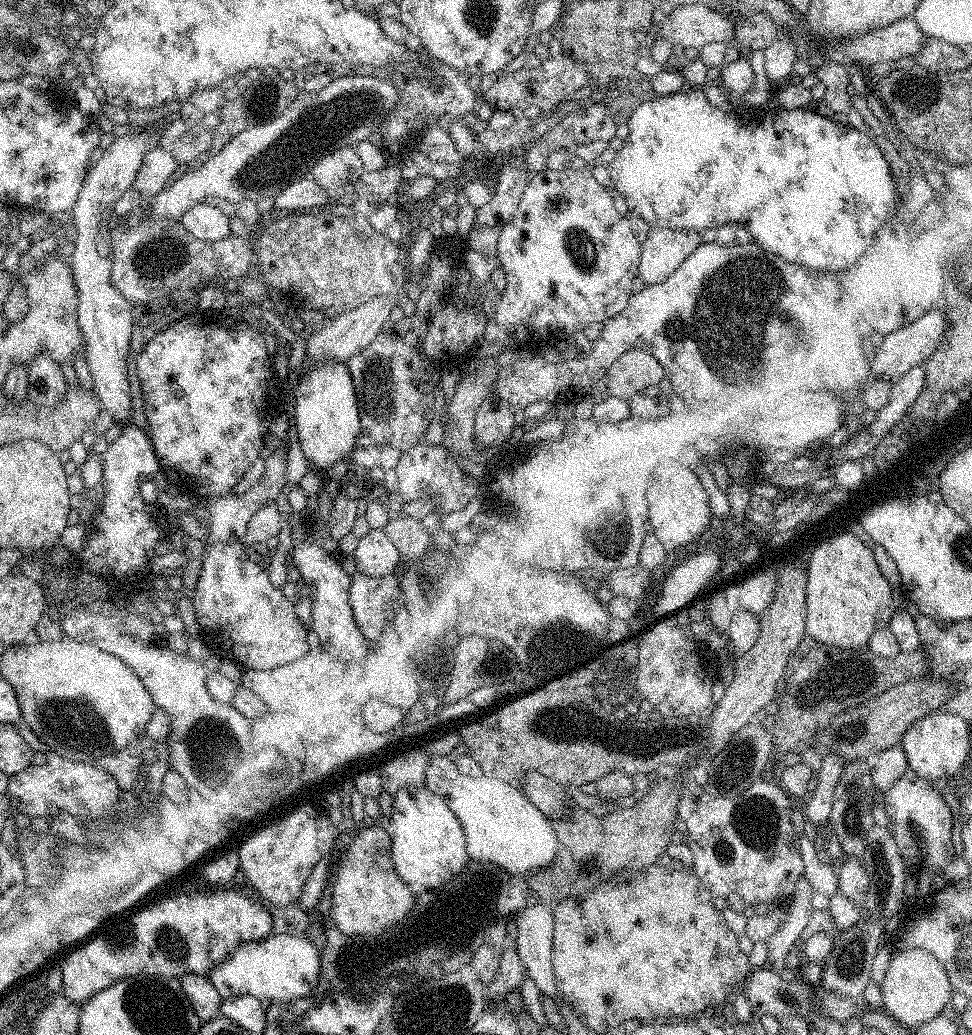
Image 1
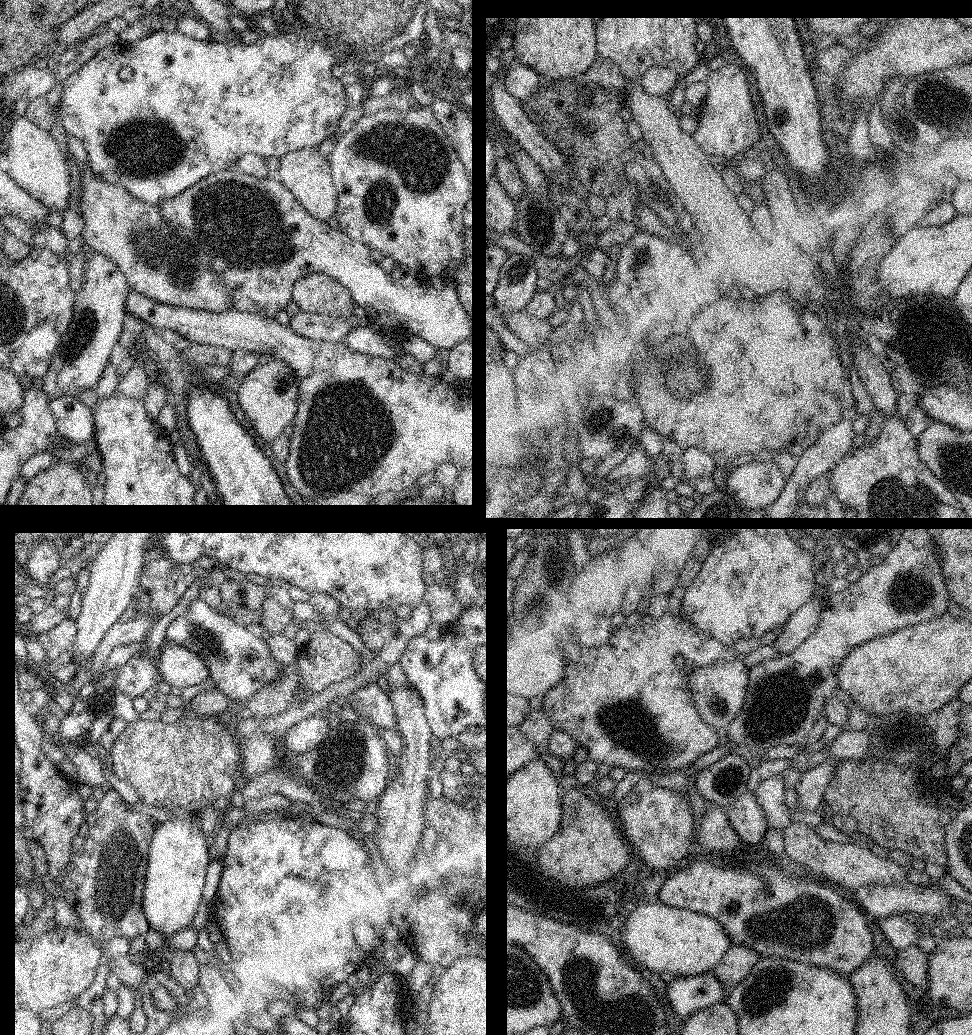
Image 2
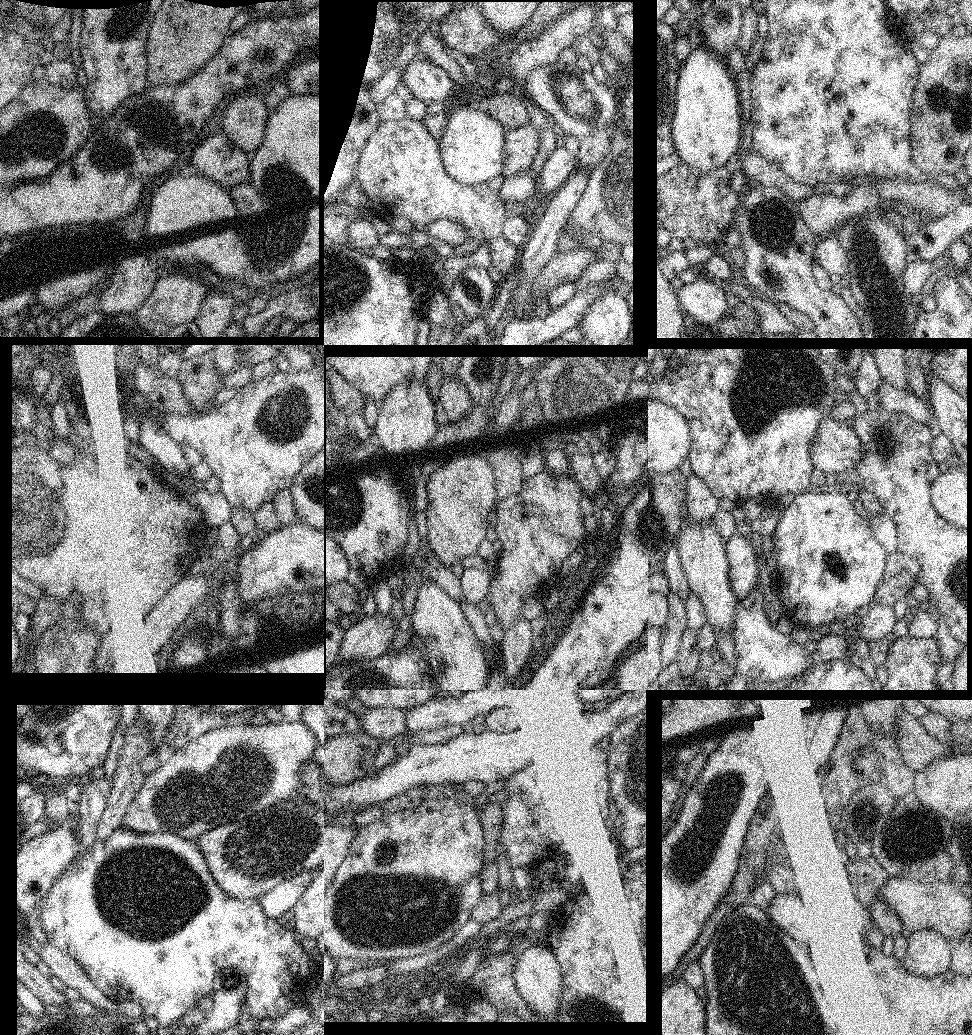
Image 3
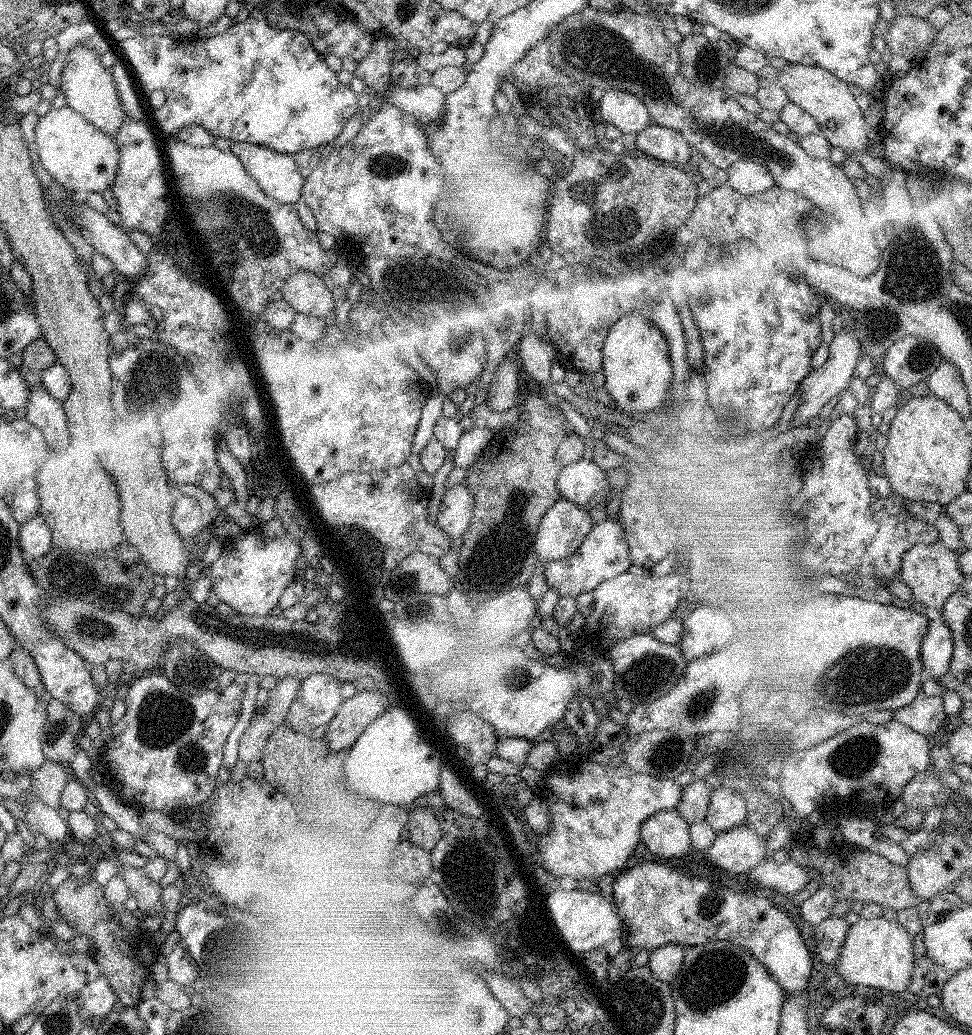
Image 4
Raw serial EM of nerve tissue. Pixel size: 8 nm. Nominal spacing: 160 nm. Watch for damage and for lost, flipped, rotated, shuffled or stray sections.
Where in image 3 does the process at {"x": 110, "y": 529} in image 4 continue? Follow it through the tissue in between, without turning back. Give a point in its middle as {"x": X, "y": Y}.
{"x": 459, "y": 500}

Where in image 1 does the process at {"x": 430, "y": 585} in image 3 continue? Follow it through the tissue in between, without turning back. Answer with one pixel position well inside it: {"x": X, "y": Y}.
{"x": 722, "y": 330}

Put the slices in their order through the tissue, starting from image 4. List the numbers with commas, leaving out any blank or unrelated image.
4, 1, 2, 3

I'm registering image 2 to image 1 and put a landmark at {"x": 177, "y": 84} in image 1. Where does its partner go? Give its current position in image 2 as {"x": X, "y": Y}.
{"x": 336, "y": 601}

